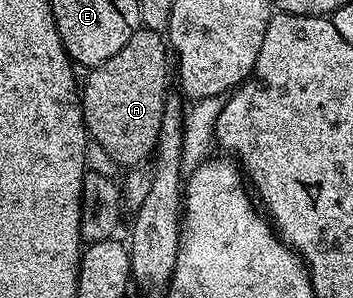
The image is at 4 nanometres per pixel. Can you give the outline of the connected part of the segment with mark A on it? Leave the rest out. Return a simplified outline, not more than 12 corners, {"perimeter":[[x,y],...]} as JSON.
{"perimeter":[[140,26],[82,80],[83,119],[120,168],[152,158],[169,47]]}

